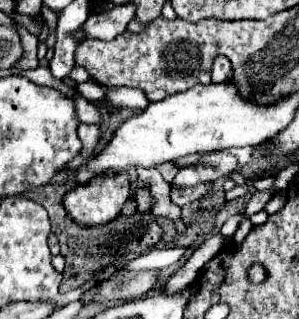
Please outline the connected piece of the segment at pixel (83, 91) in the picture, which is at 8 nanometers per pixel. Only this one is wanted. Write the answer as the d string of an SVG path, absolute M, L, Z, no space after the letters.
M92 80L90 82L76 84L76 90L88 101L102 101L105 96L103 88Z

